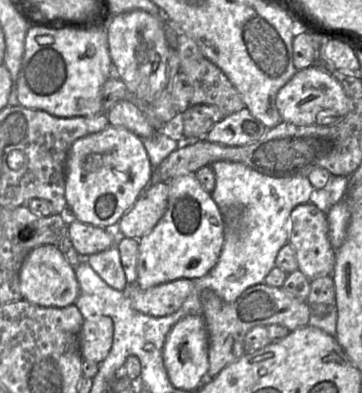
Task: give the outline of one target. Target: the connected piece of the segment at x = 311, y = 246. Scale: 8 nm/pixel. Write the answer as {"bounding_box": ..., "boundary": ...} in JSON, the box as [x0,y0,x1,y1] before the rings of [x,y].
{"bounding_box":[289,202,336,281],"boundary":[[[308,202],[296,206],[289,217],[289,244],[295,251],[300,270],[310,281],[319,277],[332,276],[336,251],[332,248],[328,237],[327,213],[314,203]]]}

